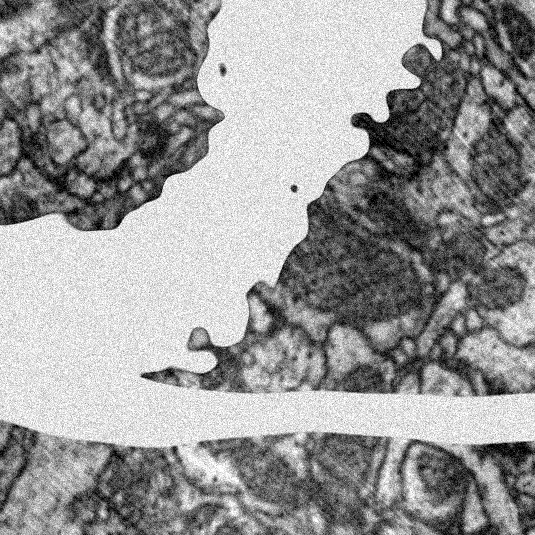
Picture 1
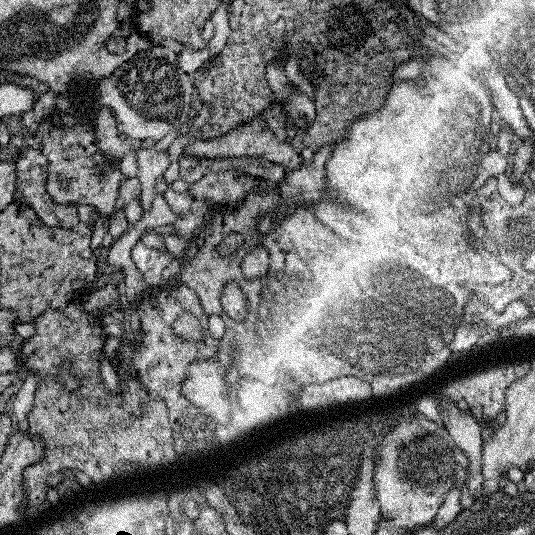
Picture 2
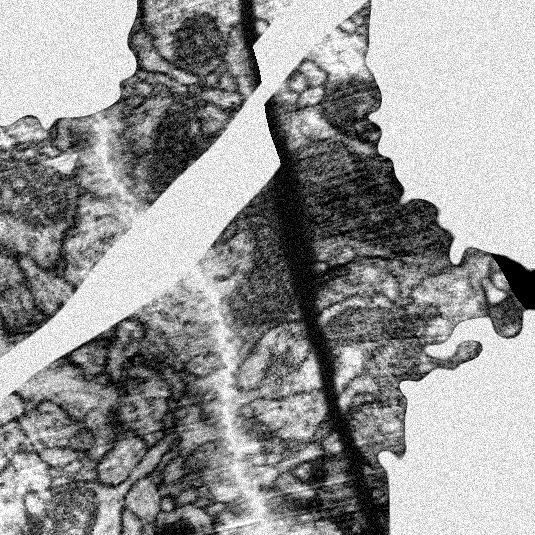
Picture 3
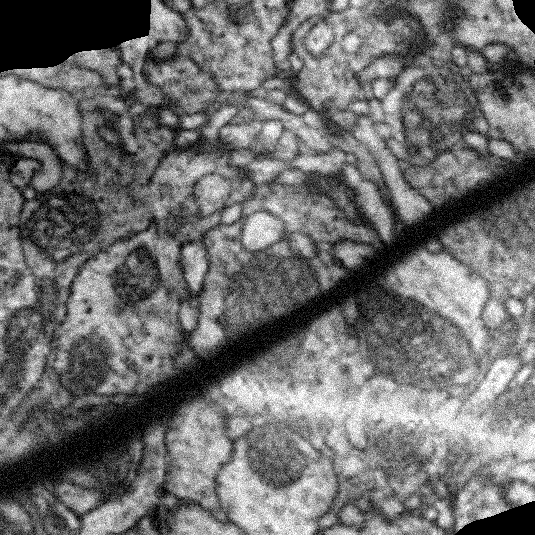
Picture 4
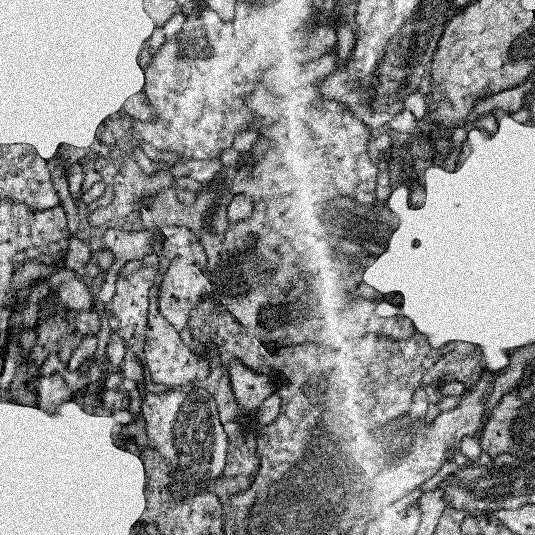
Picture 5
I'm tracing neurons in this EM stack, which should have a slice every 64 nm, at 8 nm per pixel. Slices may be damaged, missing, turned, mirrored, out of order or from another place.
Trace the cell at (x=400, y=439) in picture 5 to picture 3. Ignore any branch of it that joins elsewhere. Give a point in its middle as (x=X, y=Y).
(x=365, y=92)

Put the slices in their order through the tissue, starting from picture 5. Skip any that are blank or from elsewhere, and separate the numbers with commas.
5, 3, 2, 4, 1

